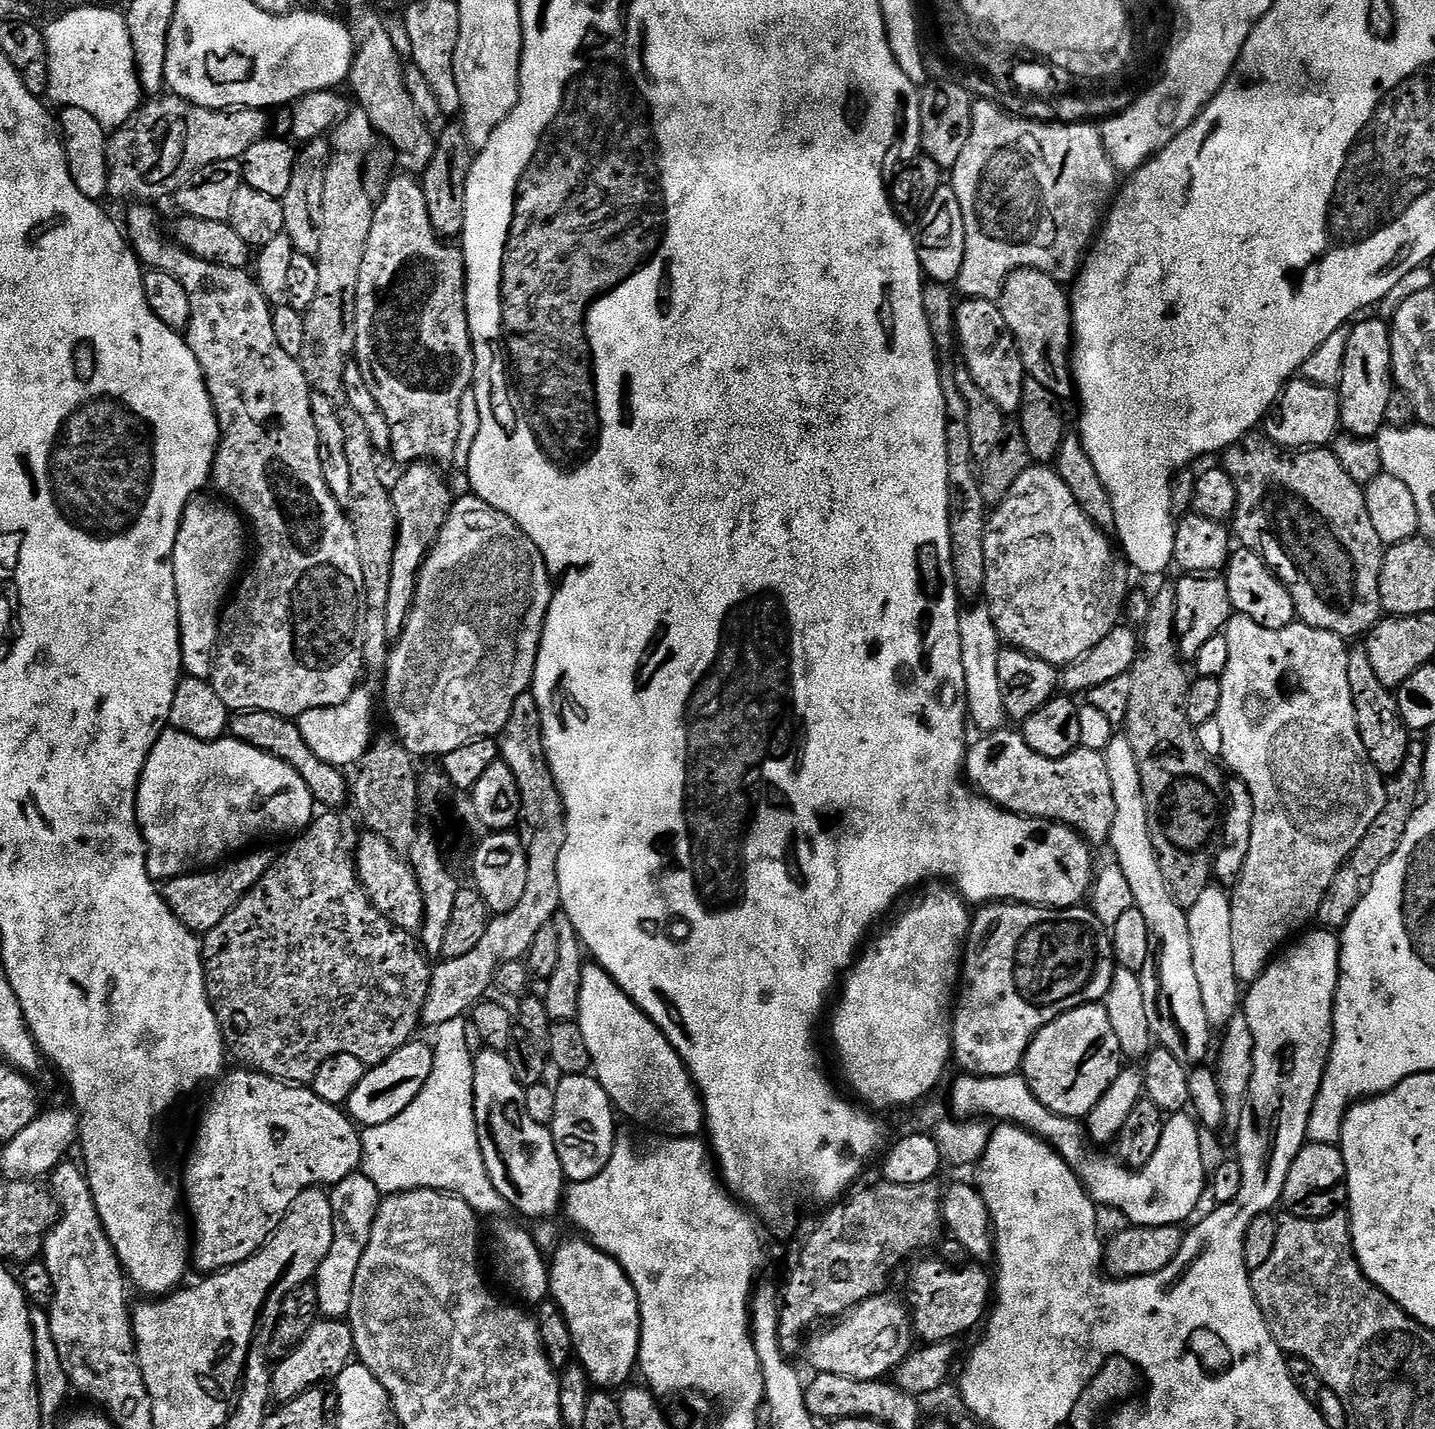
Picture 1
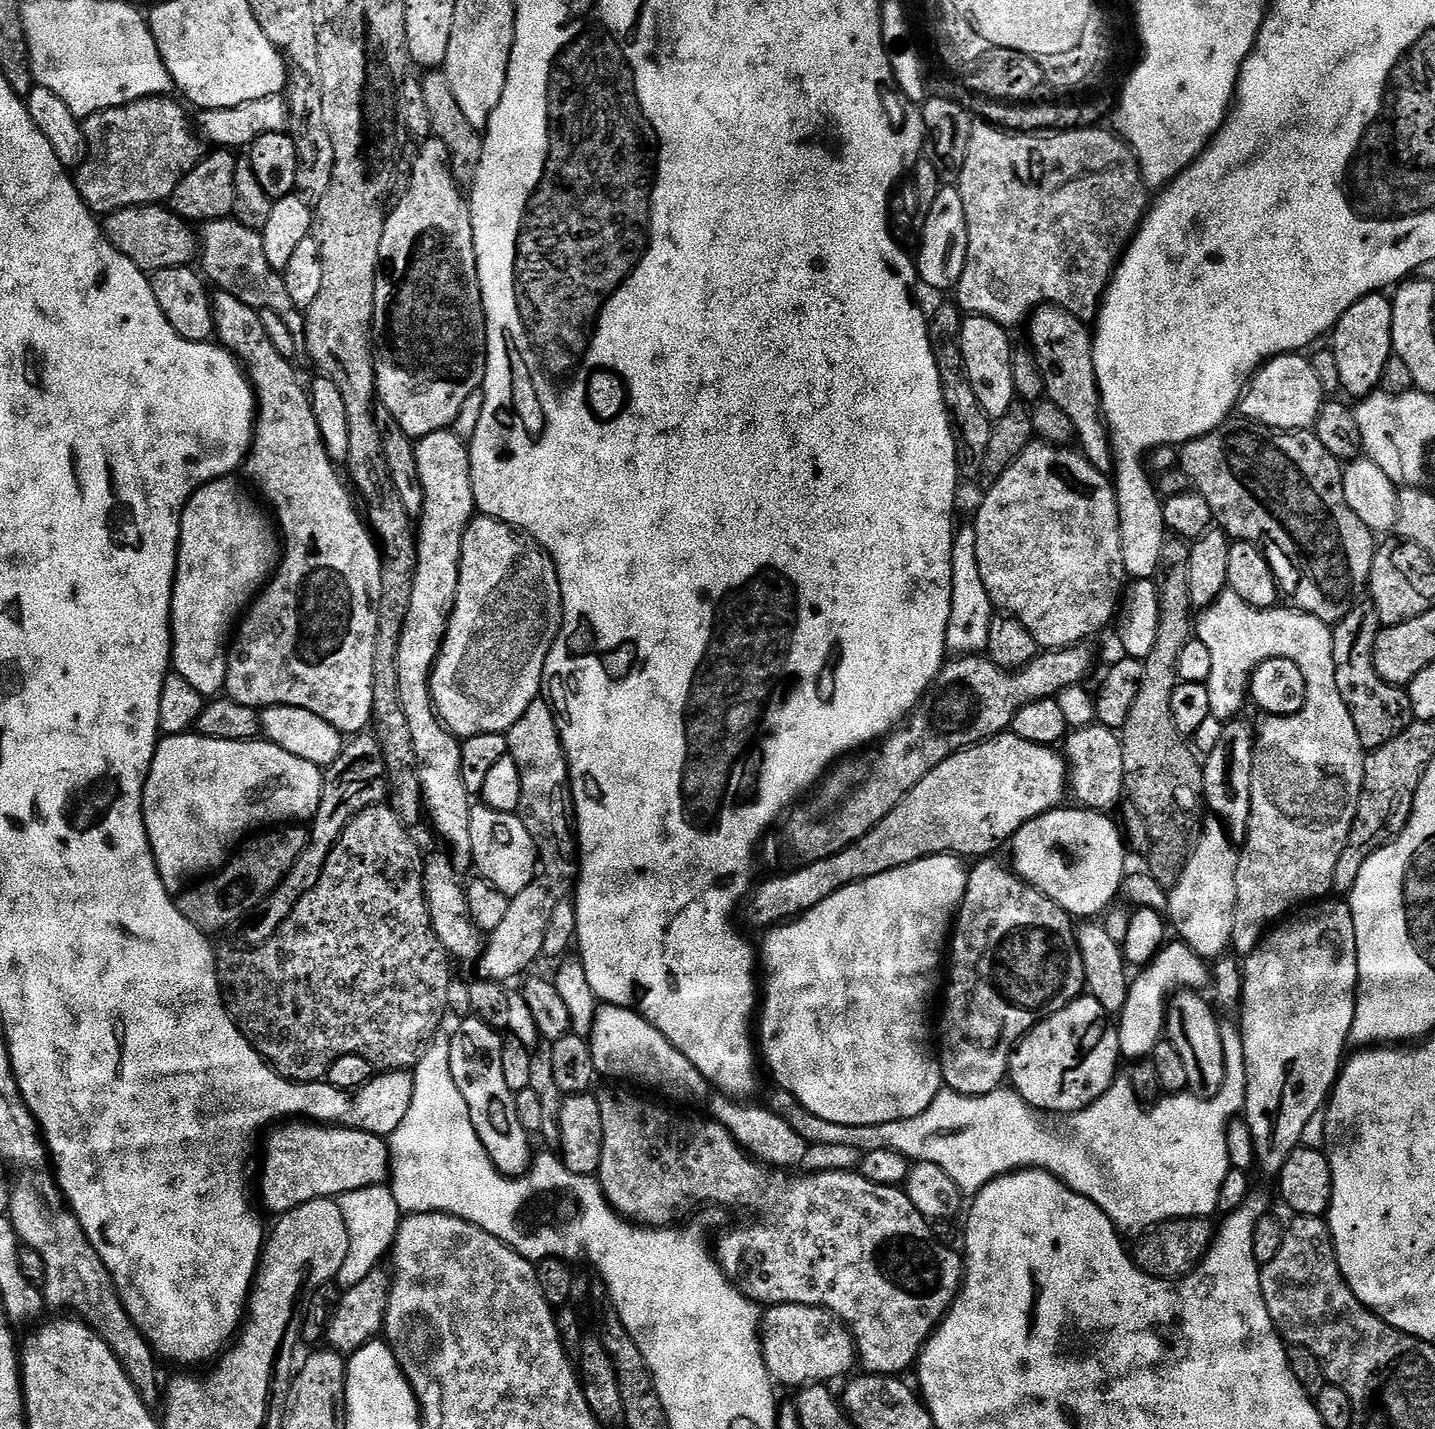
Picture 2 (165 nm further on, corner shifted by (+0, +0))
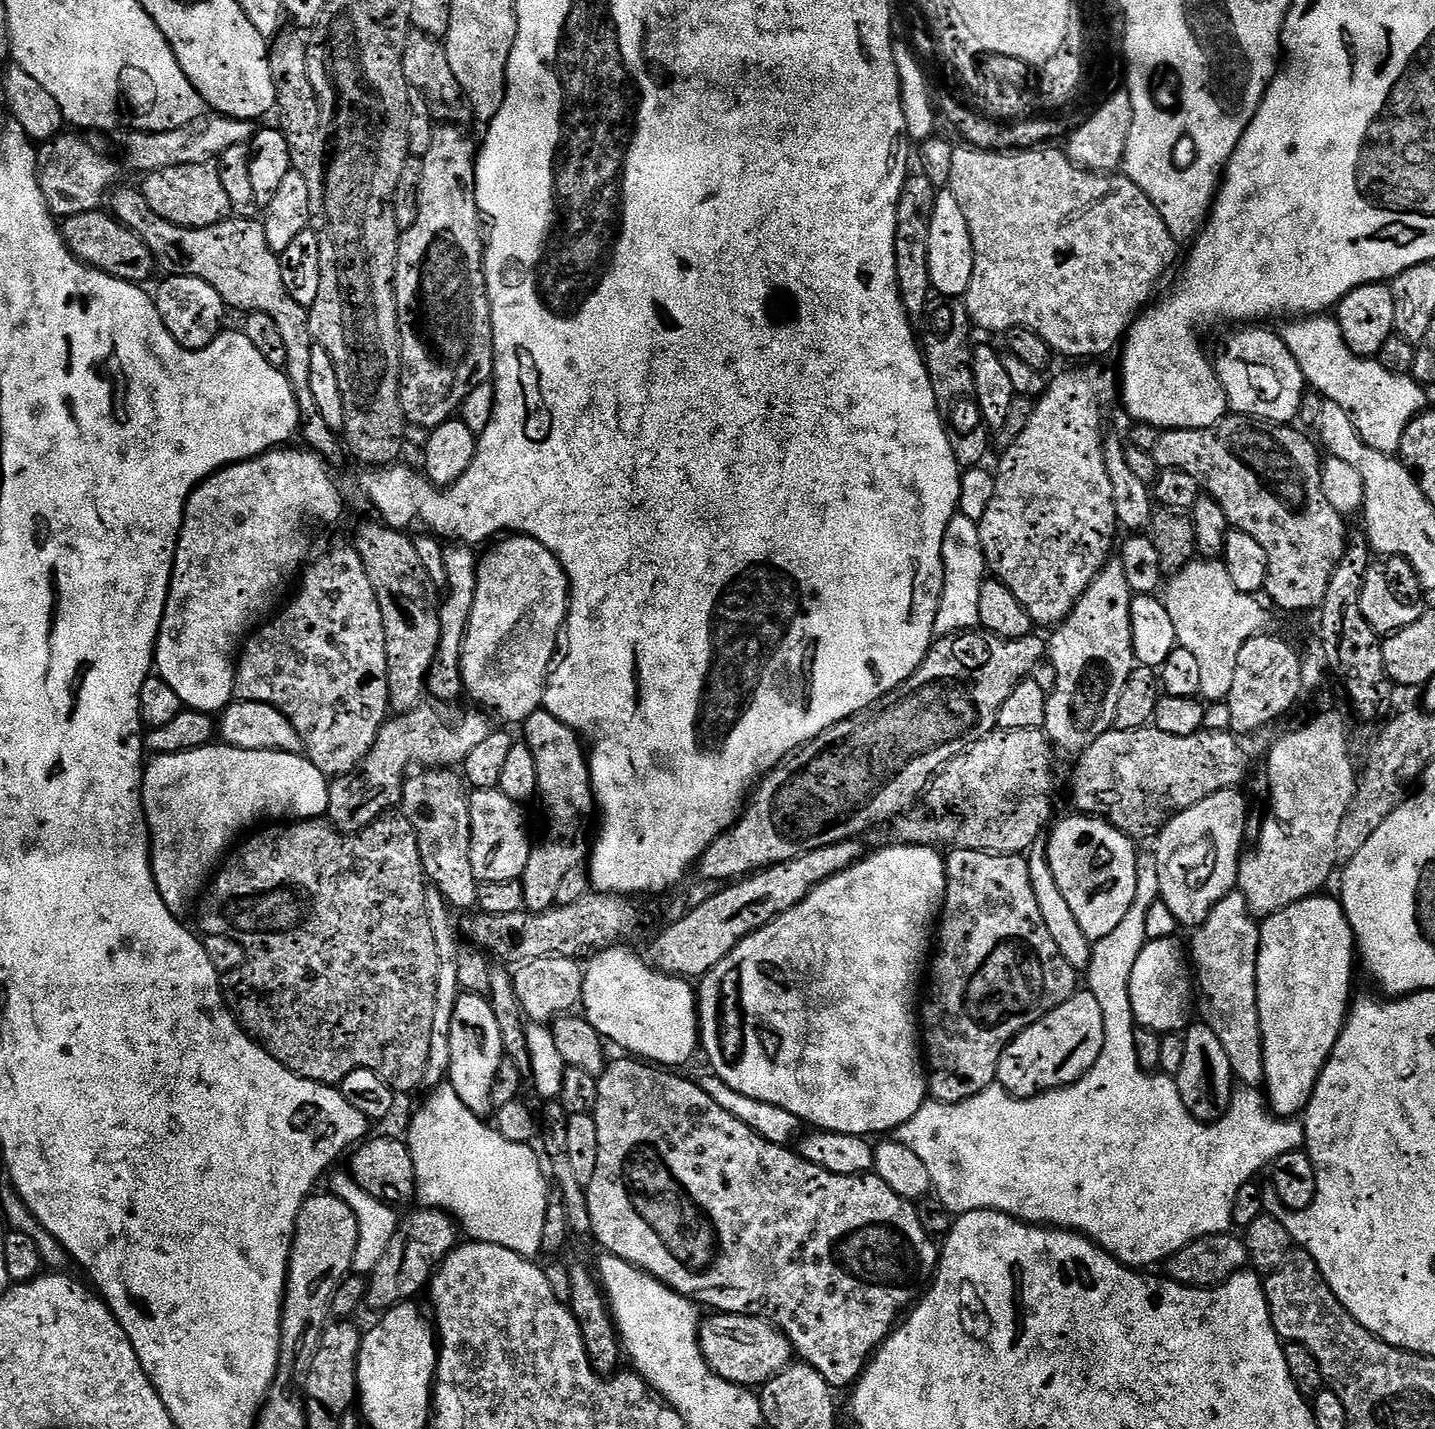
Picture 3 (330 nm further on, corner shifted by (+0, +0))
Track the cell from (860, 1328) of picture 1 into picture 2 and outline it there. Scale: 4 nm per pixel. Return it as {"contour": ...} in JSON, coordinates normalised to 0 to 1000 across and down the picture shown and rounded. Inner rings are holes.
{"contour":[[[539,913],[532,919],[530,943],[539,966],[551,973],[564,969],[576,969],[580,967],[577,966],[590,964],[598,952],[591,929],[581,919],[558,913]]]}

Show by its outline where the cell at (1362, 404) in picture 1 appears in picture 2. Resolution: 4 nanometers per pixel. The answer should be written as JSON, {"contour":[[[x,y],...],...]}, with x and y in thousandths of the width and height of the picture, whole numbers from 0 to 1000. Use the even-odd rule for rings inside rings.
{"contour":[[[957,206],[944,211],[928,230],[928,238],[927,246],[931,248],[934,272],[944,279],[956,276],[961,272],[963,259],[966,259],[966,253],[971,248],[969,209],[964,206]]]}

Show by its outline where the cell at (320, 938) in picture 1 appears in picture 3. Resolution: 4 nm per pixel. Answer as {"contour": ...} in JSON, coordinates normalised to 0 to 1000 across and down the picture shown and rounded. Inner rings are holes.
{"contour":[[[271,567],[252,582],[237,583],[227,572],[188,577],[177,584],[167,595],[157,601],[153,610],[139,628],[137,652],[142,655],[158,655],[169,662],[171,673],[162,680],[155,681],[156,702],[167,719],[185,734],[197,746],[205,752],[222,759],[236,760],[247,747],[261,749],[272,760],[274,764],[287,764],[295,759],[300,740],[300,721],[302,721],[302,701],[305,696],[305,662],[300,649],[297,634],[297,614],[291,595],[289,578],[278,568]]]}

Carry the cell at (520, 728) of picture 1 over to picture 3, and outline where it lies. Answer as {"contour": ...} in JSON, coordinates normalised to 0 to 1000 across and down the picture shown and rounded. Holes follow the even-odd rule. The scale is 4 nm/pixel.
{"contour":[[[377,497],[369,500],[369,502],[367,502],[364,507],[364,519],[369,525],[369,528],[372,528],[372,537],[375,539],[375,550],[374,551],[373,559],[376,560],[376,568],[379,570],[379,591],[374,590],[371,594],[369,600],[367,603],[367,609],[364,614],[364,618],[365,619],[365,634],[369,638],[380,638],[381,635],[385,635],[387,633],[389,628],[389,617],[392,617],[393,612],[397,609],[400,609],[400,606],[407,605],[408,602],[408,595],[412,594],[414,591],[414,577],[413,579],[413,570],[415,572],[417,568],[417,563],[415,562],[415,558],[413,556],[413,542],[410,538],[410,530],[410,527],[408,526],[408,519],[406,517],[403,512],[401,512],[401,509],[394,505],[392,505],[390,501],[387,501],[383,497]]]}

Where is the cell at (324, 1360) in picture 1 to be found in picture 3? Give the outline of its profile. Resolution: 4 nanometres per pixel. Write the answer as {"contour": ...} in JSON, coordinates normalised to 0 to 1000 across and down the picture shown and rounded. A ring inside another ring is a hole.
{"contour":[[[291,845],[291,848],[287,848],[284,852],[279,853],[276,858],[275,866],[272,866],[272,872],[269,872],[269,878],[263,882],[263,886],[256,894],[256,909],[256,915],[270,917],[276,915],[277,913],[283,913],[289,910],[293,903],[299,901],[302,890],[306,887],[310,880],[318,874],[319,870],[319,857],[313,849],[307,847],[306,845]]]}

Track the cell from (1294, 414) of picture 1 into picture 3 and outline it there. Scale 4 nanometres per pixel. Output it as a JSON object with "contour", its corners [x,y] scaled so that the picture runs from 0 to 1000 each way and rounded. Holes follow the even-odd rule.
{"contour":[[[867,228],[865,232],[859,232],[850,241],[846,248],[847,265],[850,267],[855,285],[861,290],[872,291],[876,294],[882,294],[893,298],[898,298],[906,288],[909,283],[910,267],[907,262],[907,256],[899,248],[894,234],[891,232],[883,232],[881,228]]]}

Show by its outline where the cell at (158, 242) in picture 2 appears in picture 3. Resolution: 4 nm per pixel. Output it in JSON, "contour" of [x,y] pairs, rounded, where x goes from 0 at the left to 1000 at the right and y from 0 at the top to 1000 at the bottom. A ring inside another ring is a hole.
{"contour":[[[68,147],[47,152],[44,155],[43,162],[46,172],[54,182],[79,195],[89,196],[91,199],[100,199],[100,196],[105,195],[106,190],[109,190],[109,181],[105,178],[105,172],[102,172],[102,169],[99,169],[99,167],[96,167],[93,161],[82,155],[80,151],[75,148]]]}

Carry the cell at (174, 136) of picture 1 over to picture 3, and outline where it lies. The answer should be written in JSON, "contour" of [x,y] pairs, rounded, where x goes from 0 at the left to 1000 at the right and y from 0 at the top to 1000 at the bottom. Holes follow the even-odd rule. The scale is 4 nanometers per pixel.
{"contour":[[[43,94],[38,95],[37,98],[31,98],[27,101],[25,107],[26,119],[28,120],[28,132],[32,139],[33,146],[37,151],[40,153],[47,153],[52,150],[60,150],[68,148],[70,143],[73,142],[74,138],[82,131],[81,125],[84,123],[84,118],[72,106],[69,106],[61,98],[58,98],[56,95],[47,95]]]}

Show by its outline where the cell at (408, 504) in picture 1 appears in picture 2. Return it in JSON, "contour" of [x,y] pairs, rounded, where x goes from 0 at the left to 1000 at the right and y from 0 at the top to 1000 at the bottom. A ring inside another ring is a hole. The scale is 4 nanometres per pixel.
{"contour":[[[317,301],[297,304],[289,309],[289,313],[296,351],[289,370],[290,398],[287,402],[286,423],[277,446],[277,491],[280,491],[280,498],[289,516],[290,541],[293,556],[295,558],[295,568],[298,573],[298,571],[301,573],[305,584],[312,590],[311,596],[316,608],[323,612],[330,607],[328,570],[330,560],[326,556],[325,550],[322,550],[321,516],[307,505],[301,491],[300,477],[319,416],[322,376],[333,358],[329,339],[329,318],[324,306]]]}

